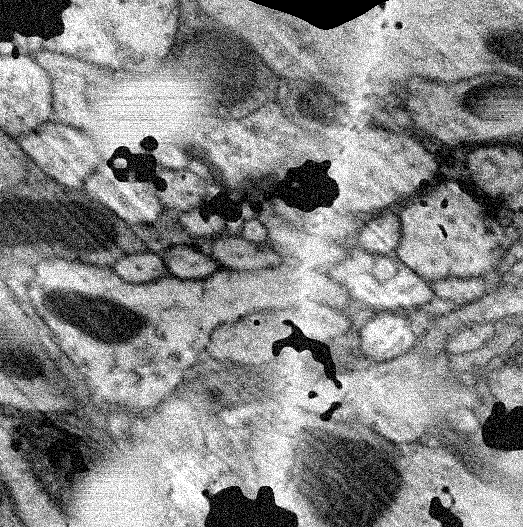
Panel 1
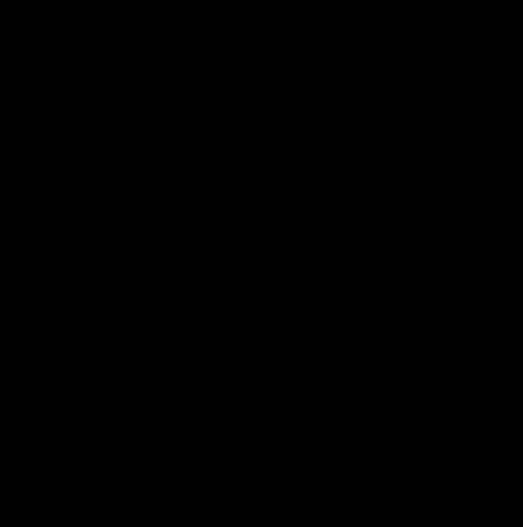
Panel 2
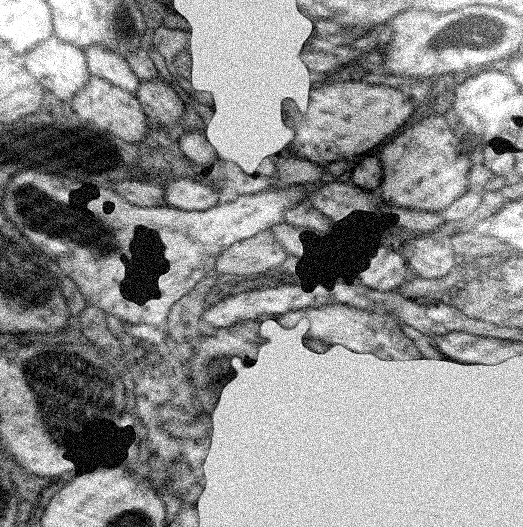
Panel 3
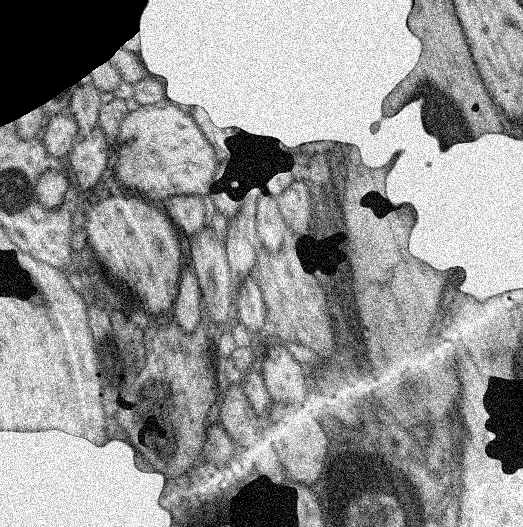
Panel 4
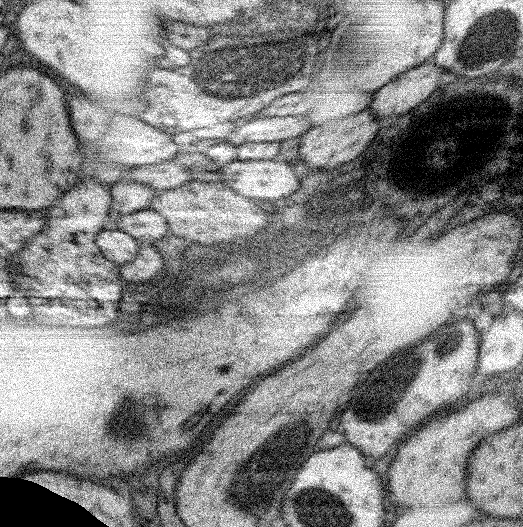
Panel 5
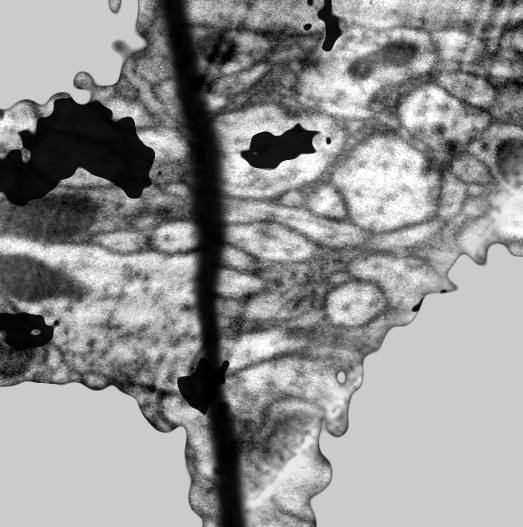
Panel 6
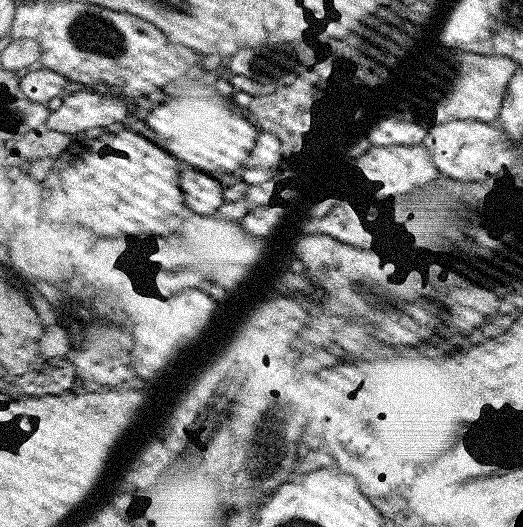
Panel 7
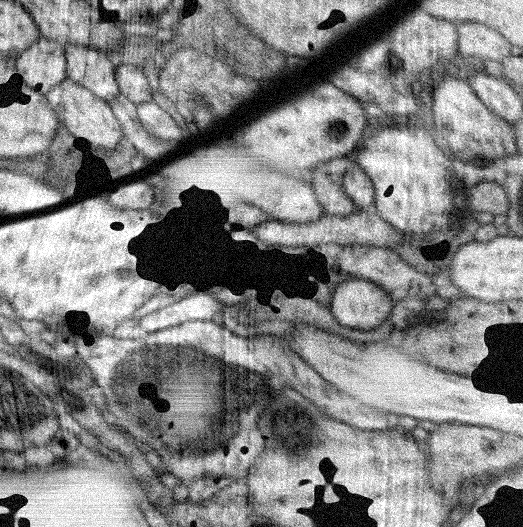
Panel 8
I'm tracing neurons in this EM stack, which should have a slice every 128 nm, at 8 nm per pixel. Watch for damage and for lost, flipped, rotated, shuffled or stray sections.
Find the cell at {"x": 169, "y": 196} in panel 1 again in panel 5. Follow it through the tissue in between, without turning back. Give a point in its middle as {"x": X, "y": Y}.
{"x": 275, "y": 129}

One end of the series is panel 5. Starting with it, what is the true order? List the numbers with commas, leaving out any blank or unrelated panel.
5, 4, 7, 1, 3, 6, 8

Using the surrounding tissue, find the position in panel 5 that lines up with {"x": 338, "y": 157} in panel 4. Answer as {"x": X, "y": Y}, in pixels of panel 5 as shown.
{"x": 131, "y": 318}

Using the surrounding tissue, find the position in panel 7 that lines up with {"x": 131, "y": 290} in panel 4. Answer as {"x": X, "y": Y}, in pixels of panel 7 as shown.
{"x": 223, "y": 106}

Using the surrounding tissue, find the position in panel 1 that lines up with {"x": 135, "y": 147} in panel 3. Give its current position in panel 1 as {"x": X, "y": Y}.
{"x": 134, "y": 221}

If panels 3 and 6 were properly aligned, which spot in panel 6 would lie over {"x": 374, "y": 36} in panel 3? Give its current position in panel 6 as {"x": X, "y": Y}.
{"x": 305, "y": 52}

